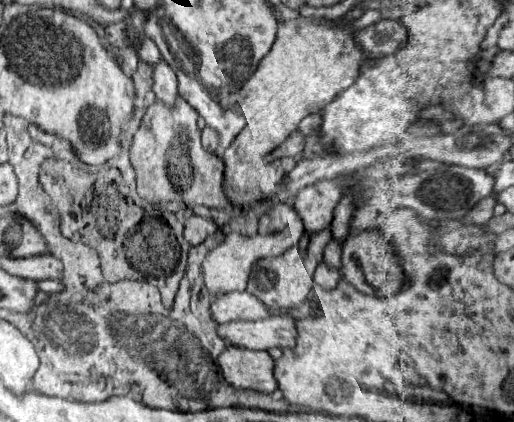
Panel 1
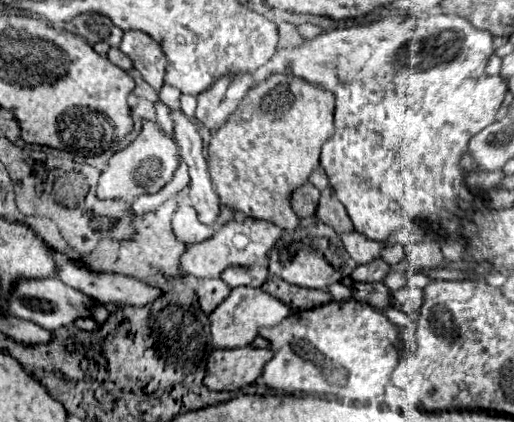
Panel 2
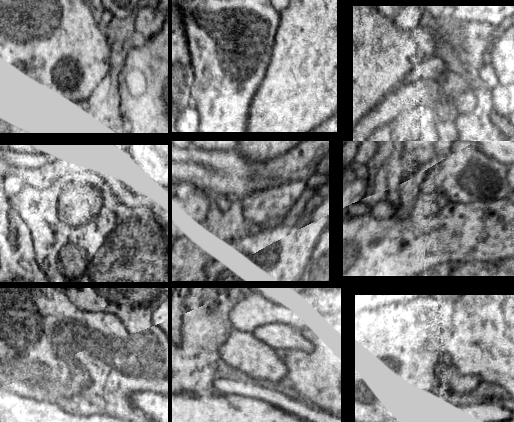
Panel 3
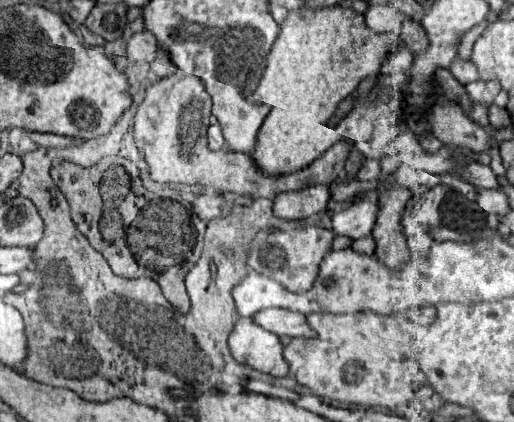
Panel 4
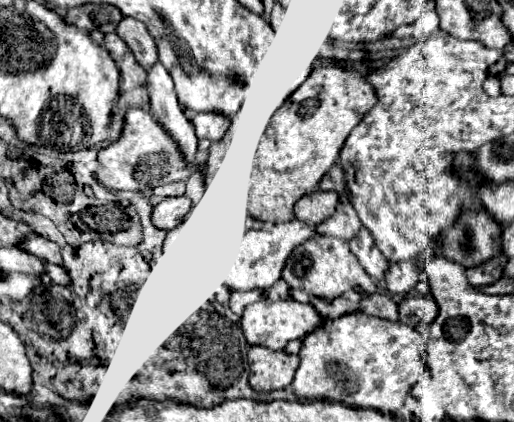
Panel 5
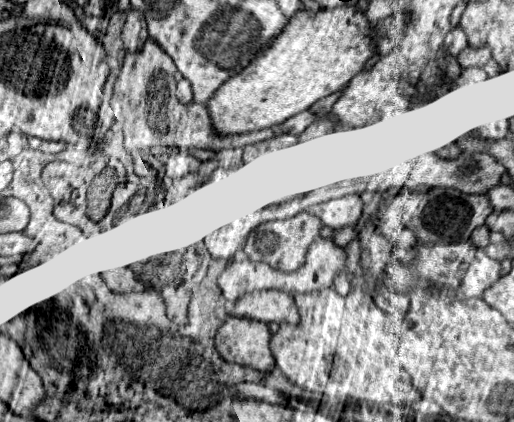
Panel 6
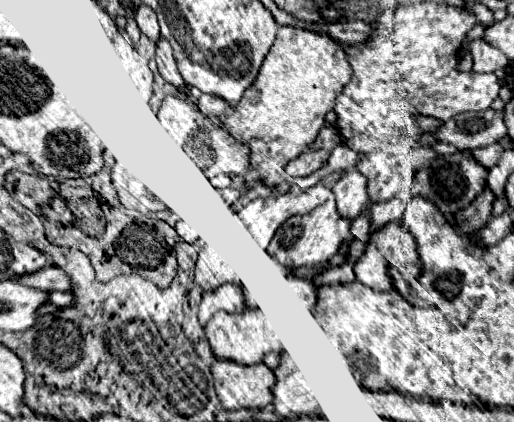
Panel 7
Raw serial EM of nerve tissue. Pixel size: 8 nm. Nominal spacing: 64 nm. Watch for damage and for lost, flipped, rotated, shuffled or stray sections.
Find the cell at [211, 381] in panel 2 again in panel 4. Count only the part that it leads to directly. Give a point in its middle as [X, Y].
[252, 347]

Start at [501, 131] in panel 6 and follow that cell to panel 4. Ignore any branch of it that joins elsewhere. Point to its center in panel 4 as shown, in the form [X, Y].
[480, 113]

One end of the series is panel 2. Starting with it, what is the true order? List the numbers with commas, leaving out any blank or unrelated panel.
2, 5, 7, 1, 6, 4, 3

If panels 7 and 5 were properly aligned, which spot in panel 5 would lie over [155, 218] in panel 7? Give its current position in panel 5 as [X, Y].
[136, 196]

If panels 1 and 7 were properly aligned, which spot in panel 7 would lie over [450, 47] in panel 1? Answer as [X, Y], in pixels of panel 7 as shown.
[428, 48]

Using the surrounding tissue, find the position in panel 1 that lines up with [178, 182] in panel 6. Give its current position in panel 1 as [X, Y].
[199, 246]

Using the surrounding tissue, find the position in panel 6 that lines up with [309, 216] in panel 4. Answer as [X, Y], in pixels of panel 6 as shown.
[295, 201]

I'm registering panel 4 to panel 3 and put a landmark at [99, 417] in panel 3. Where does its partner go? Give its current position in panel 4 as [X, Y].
[115, 404]

